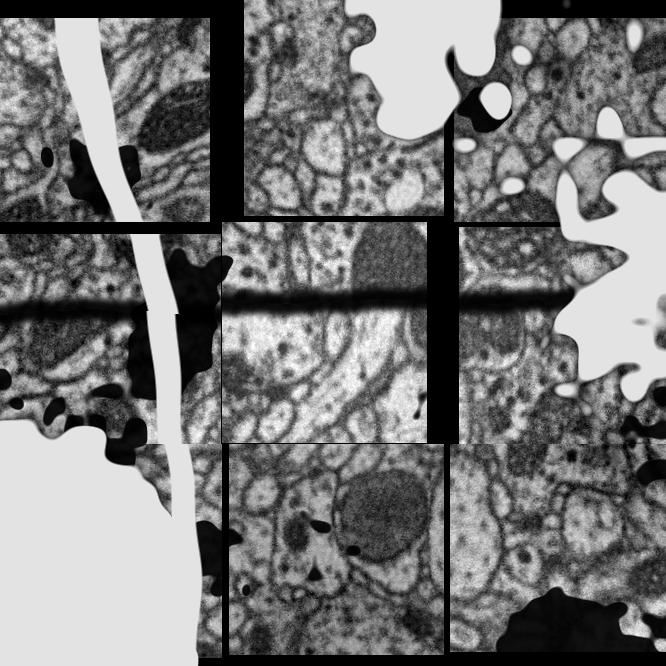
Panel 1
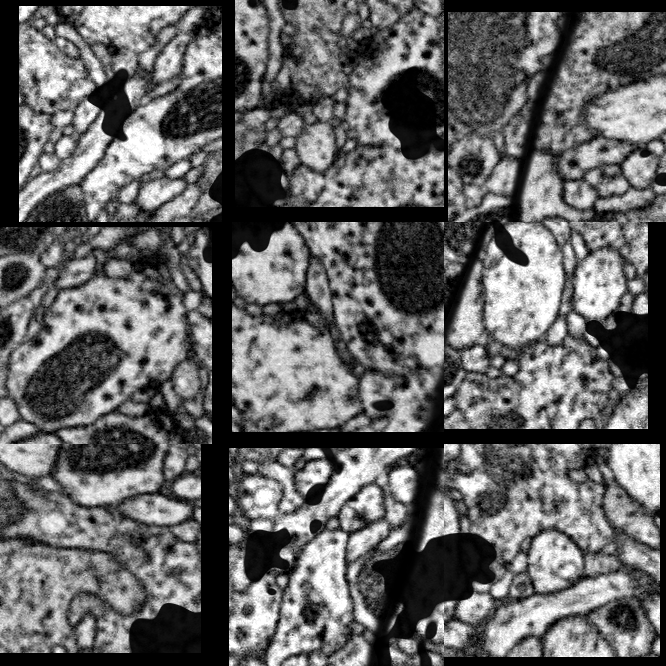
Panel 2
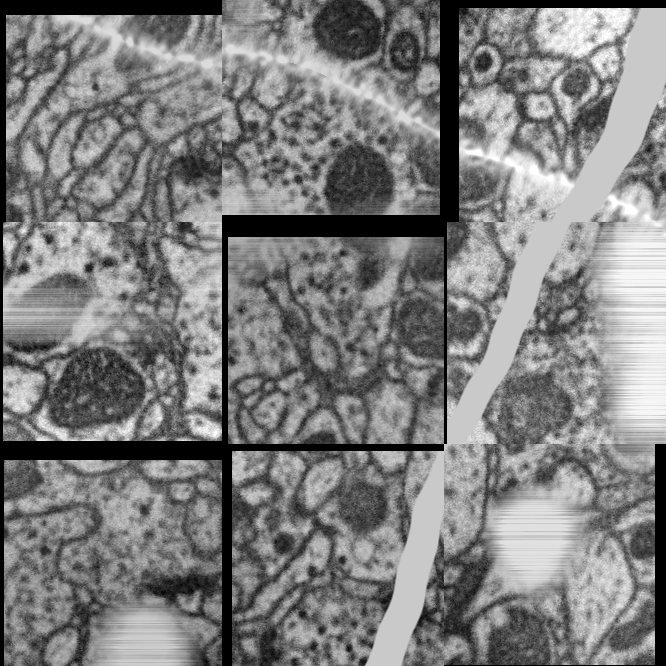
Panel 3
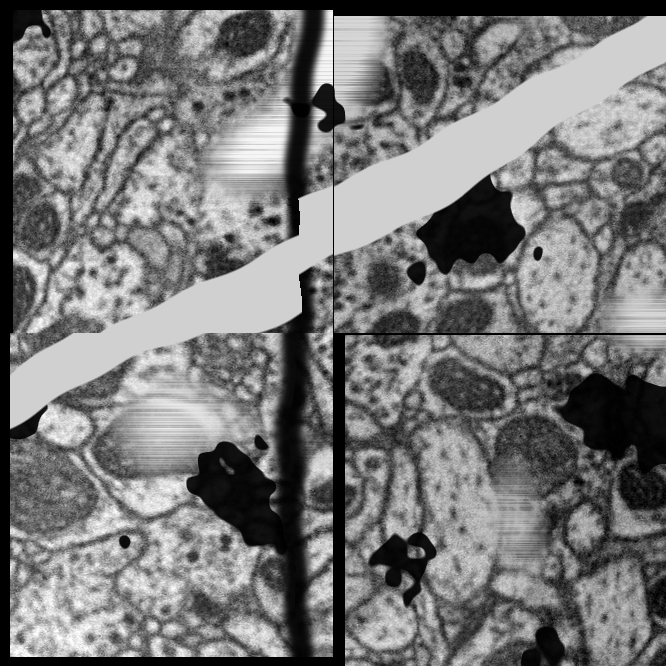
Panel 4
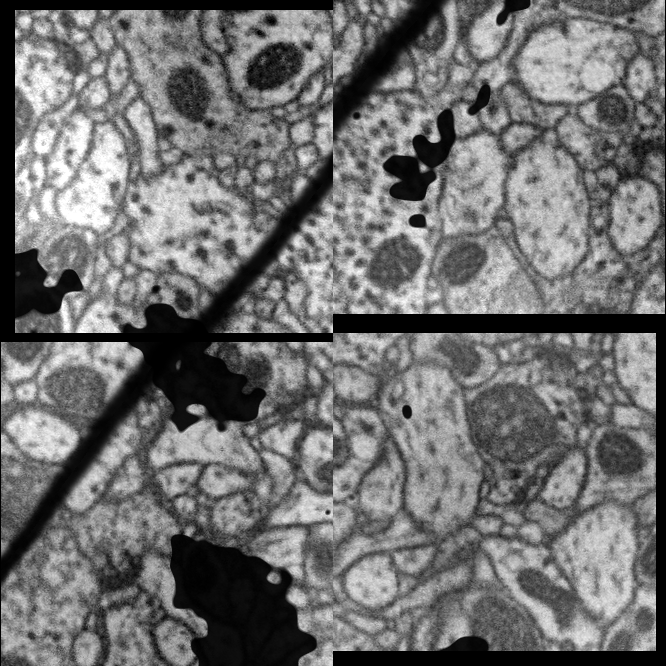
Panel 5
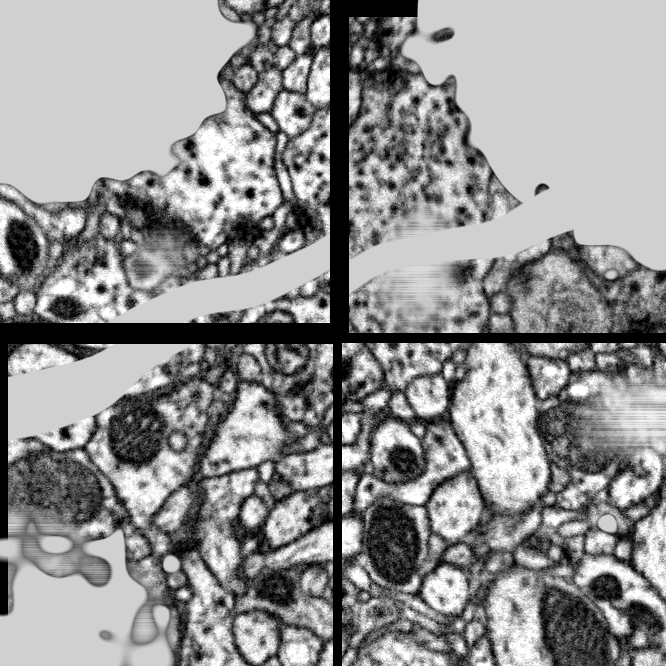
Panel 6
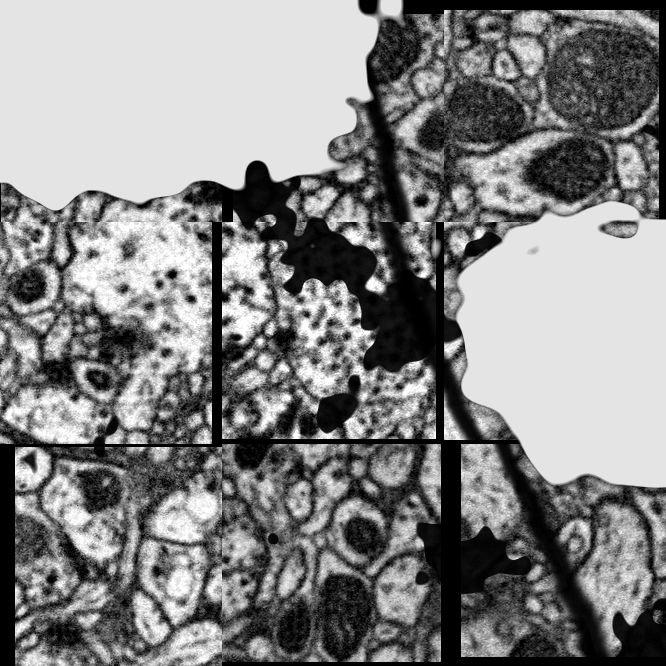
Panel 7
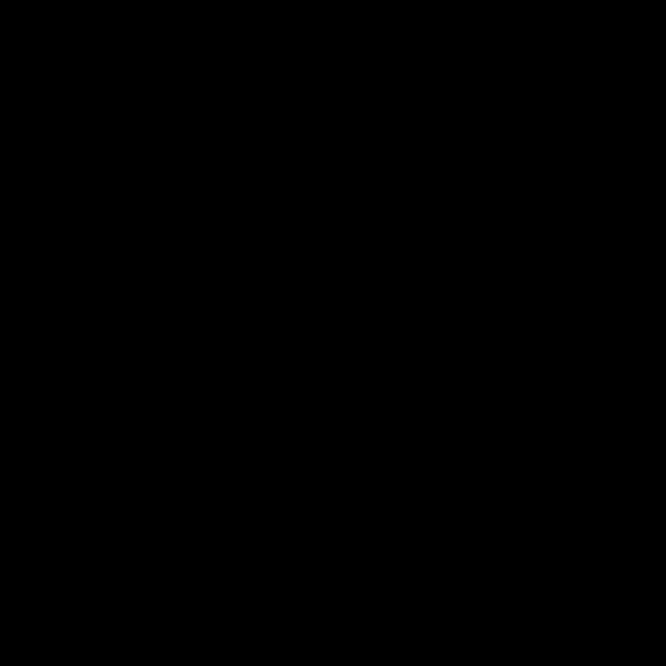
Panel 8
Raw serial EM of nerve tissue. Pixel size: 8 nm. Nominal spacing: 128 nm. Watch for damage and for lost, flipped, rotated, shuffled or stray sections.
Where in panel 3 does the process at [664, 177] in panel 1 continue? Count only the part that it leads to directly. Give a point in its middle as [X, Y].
[605, 63]

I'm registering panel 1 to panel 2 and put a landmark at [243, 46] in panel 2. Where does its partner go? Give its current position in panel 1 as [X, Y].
[254, 44]

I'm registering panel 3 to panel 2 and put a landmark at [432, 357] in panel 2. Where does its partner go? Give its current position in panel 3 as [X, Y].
[372, 302]

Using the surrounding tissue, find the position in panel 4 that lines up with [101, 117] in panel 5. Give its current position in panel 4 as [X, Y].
[86, 82]

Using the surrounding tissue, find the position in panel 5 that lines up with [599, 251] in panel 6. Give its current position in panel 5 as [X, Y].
[543, 237]

